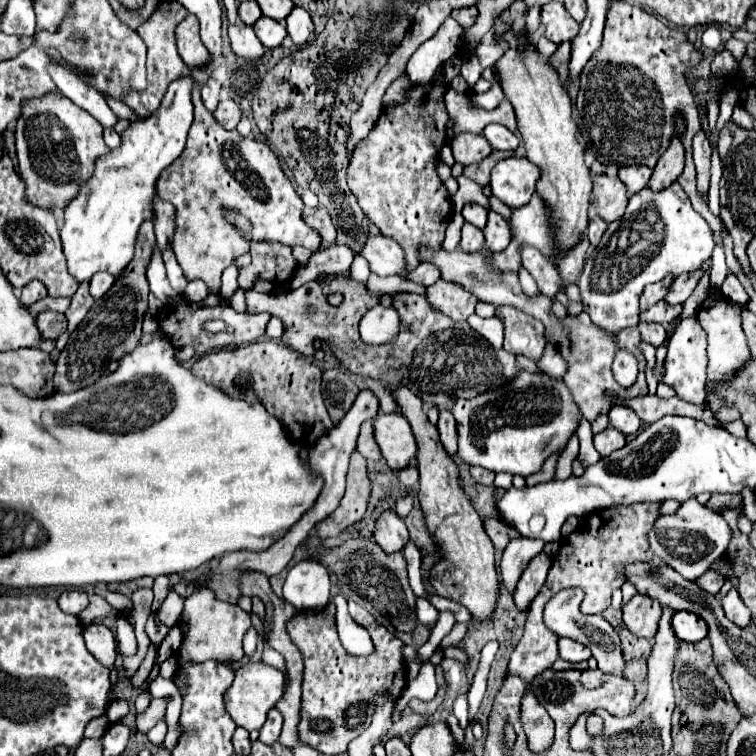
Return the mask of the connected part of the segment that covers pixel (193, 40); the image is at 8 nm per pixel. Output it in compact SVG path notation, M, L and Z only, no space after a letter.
M193 14L187 16L187 20L183 20L177 30L177 48L179 48L179 54L183 58L183 62L189 66L189 68L203 68L209 60L211 60L211 54L207 52L207 48L201 44L201 36L199 36L199 20L195 20Z

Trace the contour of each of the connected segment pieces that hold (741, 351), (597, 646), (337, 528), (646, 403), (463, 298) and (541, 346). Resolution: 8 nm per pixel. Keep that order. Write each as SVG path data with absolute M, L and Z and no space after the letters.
M713 290L707 300L701 304L701 310L697 312L697 320L703 326L703 330L707 332L707 352L709 352L709 368L707 368L707 384L705 384L705 392L707 392L707 406L713 410L715 418L721 424L729 424L739 416L739 410L729 408L725 398L721 394L717 394L717 386L719 384L727 384L731 382L739 370L743 370L749 362L751 362L751 352L747 346L747 338L741 330L741 304L737 302L729 302L727 298L723 298L717 290Z
M567 588L557 592L547 604L545 604L545 626L553 632L557 632L559 636L565 638L573 638L581 644L585 644L587 648L591 648L595 660L599 662L599 670L607 672L607 674L621 674L625 668L625 660L623 660L623 648L621 648L621 638L617 634L617 630L601 616L585 616L581 614L579 606L583 602L583 590L581 588Z
M349 468L347 492L335 512L315 526L319 538L339 536L347 526L363 518L367 510L367 500L371 494L371 482L367 478L367 468Z
M643 396L643 398L631 398L629 402L627 400L621 400L617 404L625 404L625 406L631 406L637 416L647 422L647 424L653 424L657 422L661 416L665 414L679 414L679 416L691 416L691 418L697 418L697 420L703 420L711 426L719 426L719 422L713 420L713 414L707 410L705 404L699 404L699 406L693 406L689 402L681 402L677 396L675 398L657 398L657 396Z
M439 280L427 288L427 300L439 312L445 312L455 322L465 322L473 312L477 298L459 284Z
M497 306L495 316L505 324L505 350L537 362L545 350L543 324L513 306Z

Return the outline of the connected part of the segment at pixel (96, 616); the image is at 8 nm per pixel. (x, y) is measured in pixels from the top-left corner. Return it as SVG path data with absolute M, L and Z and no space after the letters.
M91 596L89 598L89 606L79 614L79 620L84 626L88 625L88 620L101 620L109 614L111 606L101 598L101 596Z

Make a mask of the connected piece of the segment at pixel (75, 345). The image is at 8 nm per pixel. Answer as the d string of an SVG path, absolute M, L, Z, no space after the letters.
M145 220L137 236L135 256L131 264L125 268L123 276L115 280L113 288L103 298L95 300L87 318L83 318L77 330L69 336L67 346L61 350L55 362L57 370L53 378L57 392L77 392L79 388L93 384L97 378L109 372L109 364L113 360L119 360L121 356L125 356L139 344L141 322L147 312L147 296L149 296L149 284L145 278L145 270L147 270L147 264L151 260L155 246L157 246L157 240L153 234L153 222Z

